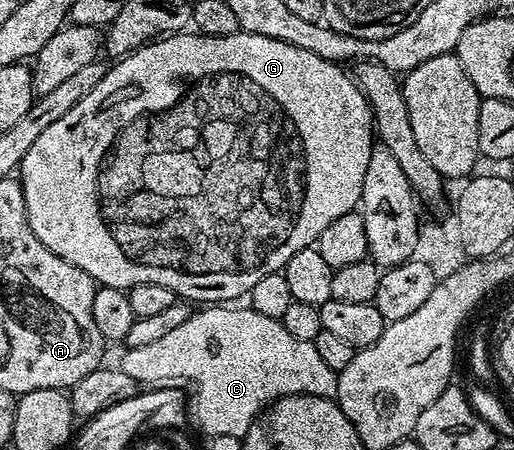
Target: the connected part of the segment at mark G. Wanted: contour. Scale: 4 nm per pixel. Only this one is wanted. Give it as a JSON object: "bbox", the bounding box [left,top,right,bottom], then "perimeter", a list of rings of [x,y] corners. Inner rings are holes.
{"bbox":[20,30,372,306],"perimeter":[[[190,30],[163,36],[115,64],[115,68],[107,67],[100,86],[92,94],[80,98],[64,118],[56,118],[32,142],[32,150],[24,154],[20,165],[20,183],[32,232],[52,254],[60,254],[72,266],[80,266],[99,285],[129,290],[140,282],[157,282],[186,302],[203,300],[201,303],[206,306],[234,302],[237,296],[249,294],[260,278],[282,272],[288,258],[311,247],[340,214],[359,207],[372,147],[372,105],[343,65],[320,58],[312,50],[300,50],[300,46],[288,46],[288,42],[241,30],[227,36],[204,36]]]}

